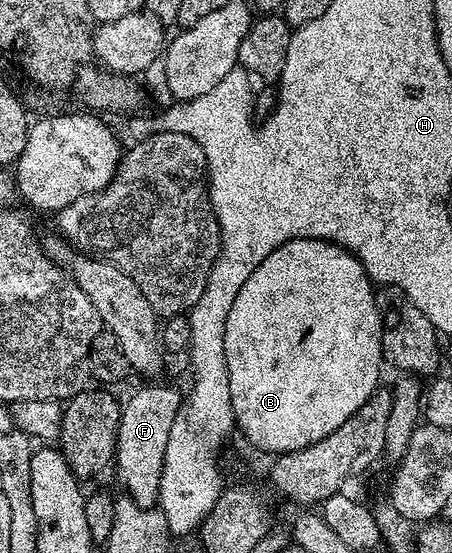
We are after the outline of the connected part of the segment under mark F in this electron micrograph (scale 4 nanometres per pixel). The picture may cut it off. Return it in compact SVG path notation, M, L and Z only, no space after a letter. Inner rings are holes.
M149 386L139 389L122 405L115 469L117 468L117 476L126 489L124 491L138 506L154 507L158 501L160 474L163 471L169 432L180 415L182 404L183 400L177 389L169 386Z

